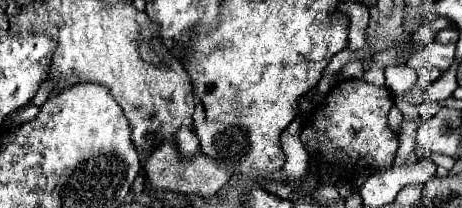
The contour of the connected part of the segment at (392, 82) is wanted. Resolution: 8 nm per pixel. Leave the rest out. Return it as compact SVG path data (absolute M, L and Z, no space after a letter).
M394 64L384 68L386 74L386 86L394 92L394 94L402 94L402 84L414 84L418 74L416 70L412 70L406 64Z

